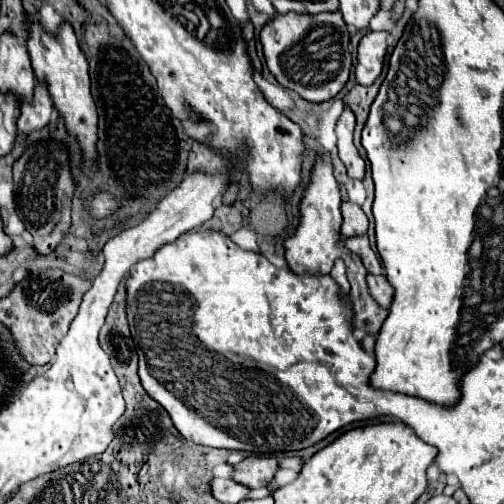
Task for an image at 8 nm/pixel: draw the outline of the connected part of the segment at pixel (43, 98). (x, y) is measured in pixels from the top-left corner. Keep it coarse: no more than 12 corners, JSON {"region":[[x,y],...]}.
{"region":[[37,81],[31,101],[19,99],[19,131],[45,127],[53,113],[47,85]]}

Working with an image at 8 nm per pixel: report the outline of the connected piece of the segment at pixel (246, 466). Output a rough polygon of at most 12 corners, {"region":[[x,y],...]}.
{"region":[[247,457],[231,479],[249,489],[269,485],[275,457]]}

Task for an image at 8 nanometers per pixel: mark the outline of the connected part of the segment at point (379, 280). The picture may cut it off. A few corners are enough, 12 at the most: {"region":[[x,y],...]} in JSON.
{"region":[[367,275],[373,299],[389,309],[393,287],[385,275]]}

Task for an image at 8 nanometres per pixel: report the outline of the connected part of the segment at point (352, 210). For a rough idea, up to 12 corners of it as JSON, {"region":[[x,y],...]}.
{"region":[[341,205],[343,237],[365,235],[367,217],[359,205]]}

